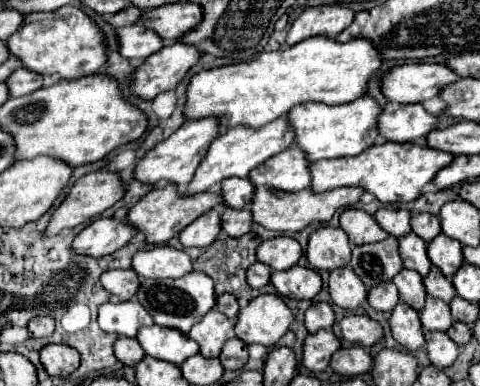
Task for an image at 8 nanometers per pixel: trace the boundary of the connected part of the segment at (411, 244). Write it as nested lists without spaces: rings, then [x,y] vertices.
[[[408,233],[406,237],[400,237],[400,253],[406,269],[418,271],[422,277],[428,275],[432,263],[428,255],[424,253],[424,239],[416,233]]]

